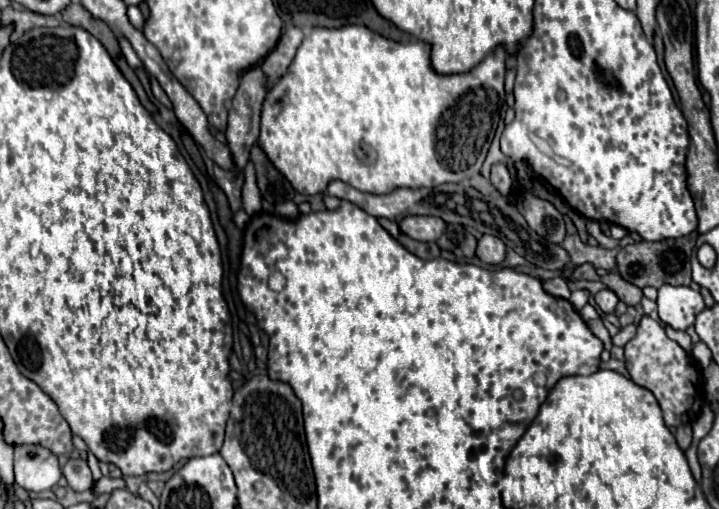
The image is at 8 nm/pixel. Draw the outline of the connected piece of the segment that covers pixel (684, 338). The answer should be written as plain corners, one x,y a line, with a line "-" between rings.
666,326
666,334
668,334
674,342
678,342
678,344
686,350
686,354
692,358
692,342
690,342
690,336
688,336
686,332
680,332
680,330
674,330
674,328
668,328
668,326

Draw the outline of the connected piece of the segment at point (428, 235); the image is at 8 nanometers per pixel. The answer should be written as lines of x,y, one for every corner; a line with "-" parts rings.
406,216
404,220
398,222
398,226
404,234
420,242
438,240
438,236
446,228
446,224
442,220
436,220
434,216

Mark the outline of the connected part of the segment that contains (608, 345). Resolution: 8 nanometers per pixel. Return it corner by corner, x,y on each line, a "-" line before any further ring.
600,319
590,320
587,322
592,333
597,336
604,344
606,350
611,350
613,347
612,338

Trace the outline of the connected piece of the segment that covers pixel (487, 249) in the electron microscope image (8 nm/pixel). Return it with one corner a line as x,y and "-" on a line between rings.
484,234
478,240
478,248
476,248
476,256
486,262
486,264
500,264
504,260
506,254
506,246
498,236
492,234

